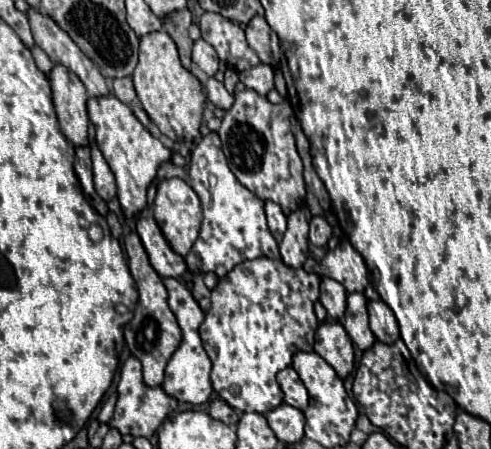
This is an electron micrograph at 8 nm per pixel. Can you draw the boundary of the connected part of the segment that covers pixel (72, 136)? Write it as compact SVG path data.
M54 65L54 69L48 75L52 85L52 99L58 115L58 123L66 139L74 147L86 147L88 145L88 109L86 109L86 87L70 69L62 65Z

